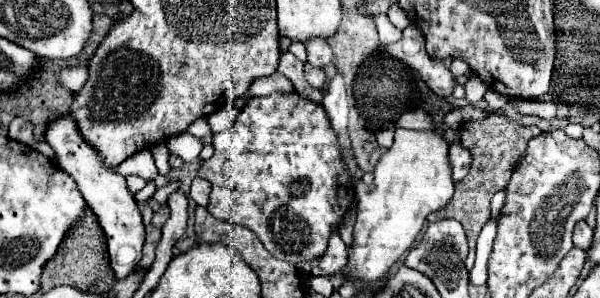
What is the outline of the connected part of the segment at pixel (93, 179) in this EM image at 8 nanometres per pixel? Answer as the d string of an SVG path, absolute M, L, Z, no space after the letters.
M71 114L51 118L51 122L45 128L45 142L55 150L57 166L75 180L79 192L83 194L83 198L89 204L91 212L95 214L101 230L105 232L107 250L111 256L111 268L115 270L115 276L117 278L129 276L141 260L145 228L143 228L143 220L141 220L137 202L133 200L133 194L125 186L125 178L117 172L113 172L103 162L103 156L83 138L83 134L79 134L77 122Z

